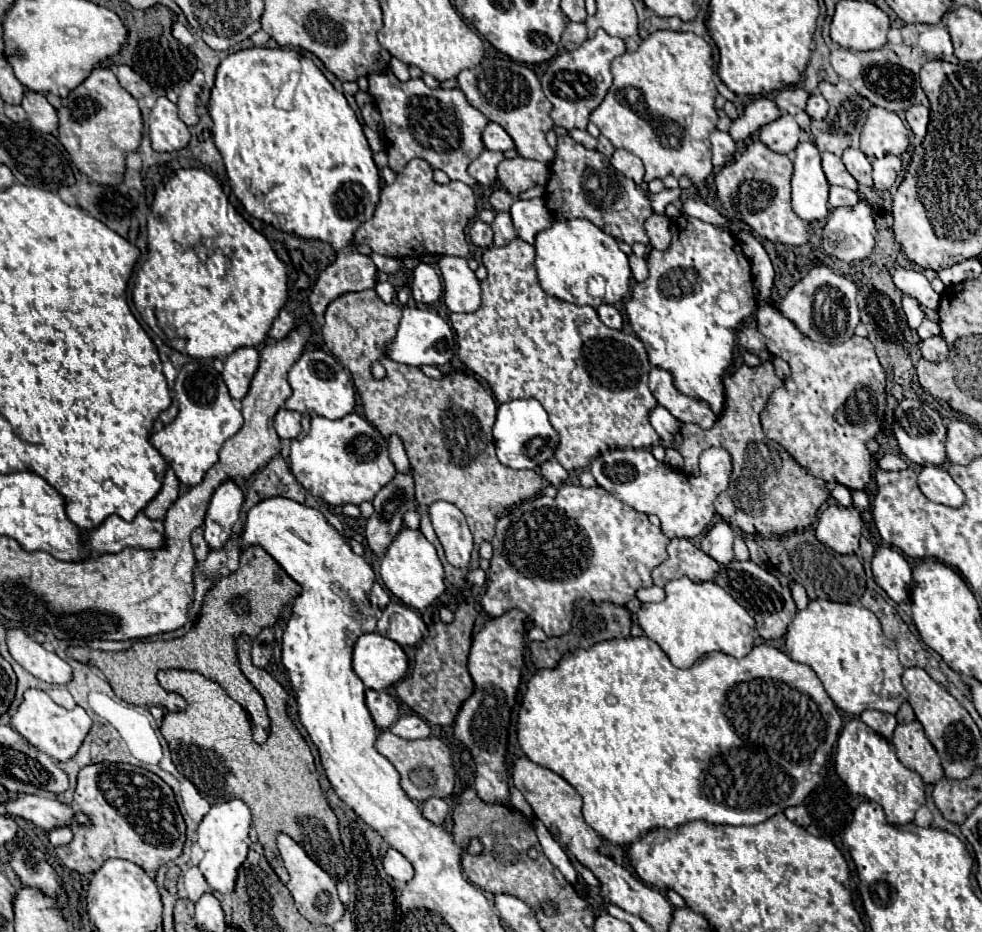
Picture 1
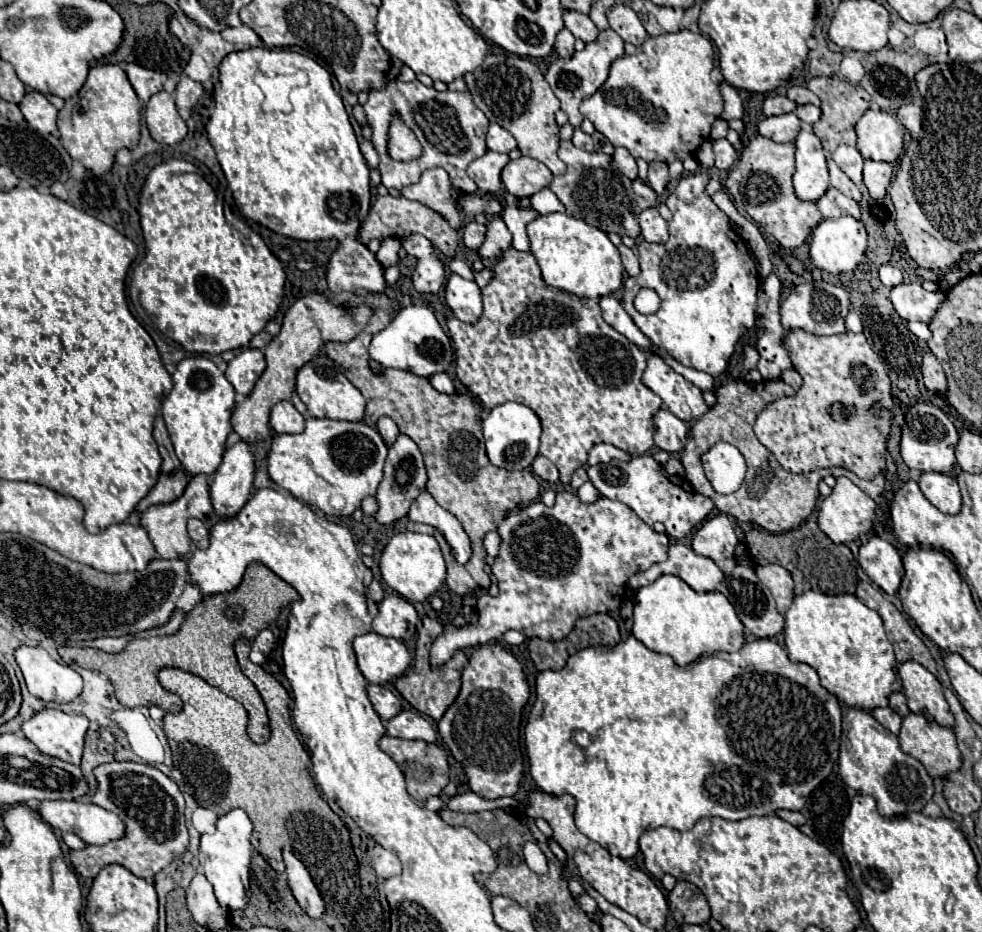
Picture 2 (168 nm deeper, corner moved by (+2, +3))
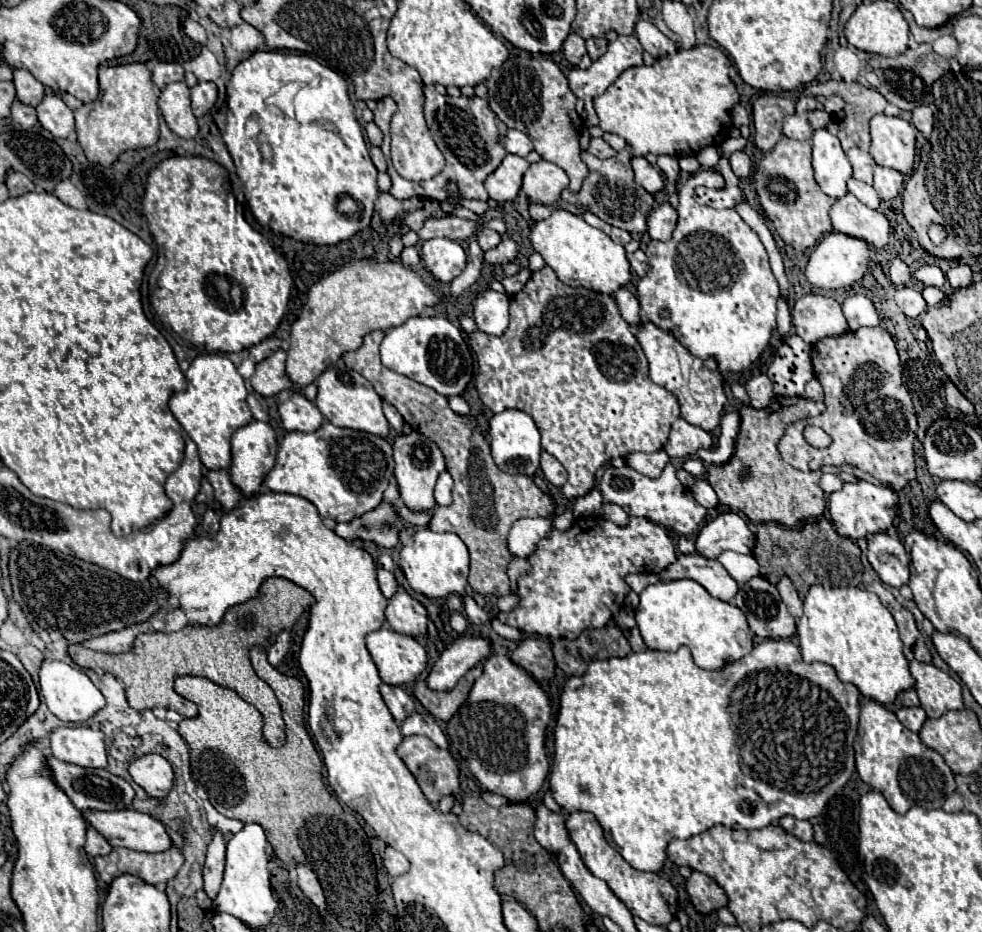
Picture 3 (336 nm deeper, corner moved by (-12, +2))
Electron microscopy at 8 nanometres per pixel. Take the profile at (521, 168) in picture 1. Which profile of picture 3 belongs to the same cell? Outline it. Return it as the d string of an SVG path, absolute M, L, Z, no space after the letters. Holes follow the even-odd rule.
M544 159L530 165L522 183L522 191L528 195L528 199L542 205L556 203L566 187L568 175L558 165Z

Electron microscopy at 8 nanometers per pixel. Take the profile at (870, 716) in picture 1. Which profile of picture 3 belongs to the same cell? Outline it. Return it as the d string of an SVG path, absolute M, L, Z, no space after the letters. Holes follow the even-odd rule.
M910 707L910 709L898 709L896 711L898 721L908 727L910 731L920 731L920 727L924 725L924 721L928 719L926 711L922 707Z

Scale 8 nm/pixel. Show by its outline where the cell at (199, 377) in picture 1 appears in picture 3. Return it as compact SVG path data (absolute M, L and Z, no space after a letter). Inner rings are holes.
M218 353L196 357L186 371L188 385L184 391L176 391L168 407L174 417L180 421L190 439L198 445L198 453L202 463L208 469L228 469L232 465L230 439L232 433L242 427L242 423L250 423L252 413L248 407L248 389L234 363Z

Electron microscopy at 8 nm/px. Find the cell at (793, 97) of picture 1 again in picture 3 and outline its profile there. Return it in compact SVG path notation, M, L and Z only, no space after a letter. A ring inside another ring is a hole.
M822 96L816 97L816 99L824 105L825 111L829 114L836 114L843 109L845 106L845 102L841 97L838 96L830 96L828 98L824 98Z

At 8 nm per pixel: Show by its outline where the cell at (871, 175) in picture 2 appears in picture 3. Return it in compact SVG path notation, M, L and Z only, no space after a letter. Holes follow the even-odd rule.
M874 165L874 189L882 201L892 201L904 189L904 175L894 169Z

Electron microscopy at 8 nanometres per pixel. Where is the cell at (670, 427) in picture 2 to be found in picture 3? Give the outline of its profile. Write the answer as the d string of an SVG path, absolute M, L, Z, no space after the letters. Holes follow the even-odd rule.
M678 419L670 431L664 451L672 459L682 459L682 457L692 457L700 447L710 449L712 445L714 445L714 437L708 431L694 427L684 419Z

